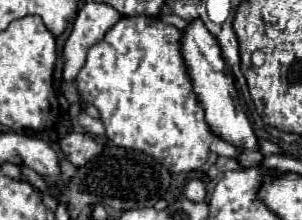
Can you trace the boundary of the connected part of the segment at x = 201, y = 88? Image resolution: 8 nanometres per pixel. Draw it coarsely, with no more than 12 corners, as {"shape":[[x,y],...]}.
{"shape":[[200,19],[182,53],[210,129],[262,161],[252,125],[236,105],[234,77]]}

